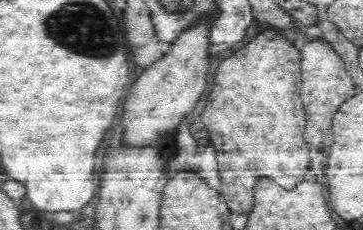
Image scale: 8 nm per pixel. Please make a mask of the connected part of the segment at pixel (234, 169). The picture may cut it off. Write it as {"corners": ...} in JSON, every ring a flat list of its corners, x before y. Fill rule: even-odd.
{"corners":[[268,27,258,33,251,41,235,50,233,55,220,61,215,72,215,79,209,91,209,99,203,109,203,123,209,129,210,138,216,149,218,175,225,181,221,193,225,195,229,207,237,214,249,211,253,205,253,179,261,173,273,177,285,189,291,189,307,171,309,147,305,145,305,127,307,115,301,101,302,75,301,50,297,49,279,29]]}

